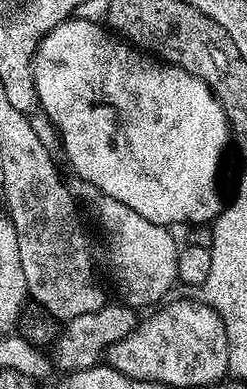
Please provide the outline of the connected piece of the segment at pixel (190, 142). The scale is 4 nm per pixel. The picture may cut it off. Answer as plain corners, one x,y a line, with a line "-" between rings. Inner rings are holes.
81,17
68,18
55,28
51,28
51,32
43,36
43,40
33,54
33,87
37,93
40,113
45,113
53,121
54,128
61,133
65,154
69,157
74,172
77,173
76,177
82,182
90,182
95,188
99,188
99,192
111,196
114,200
120,200
121,203
127,204
127,208
139,212
139,216
160,226
177,228
180,222
212,223
223,209
223,197
221,198
221,190
217,187
217,173
221,170
221,153
231,146
229,121
219,100
211,92
211,88
203,84
203,80
188,74
182,66
166,64
134,48
120,37
114,36
104,25
96,26
95,23

